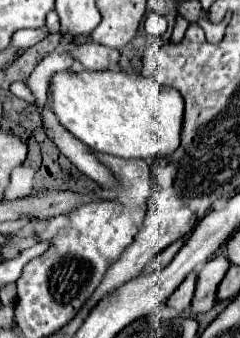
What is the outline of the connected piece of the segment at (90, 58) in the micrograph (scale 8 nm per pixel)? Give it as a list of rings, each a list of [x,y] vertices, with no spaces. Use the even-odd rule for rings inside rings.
[[[62,35],[60,43],[68,49],[68,53],[80,61],[80,65],[84,65],[84,69],[90,71],[108,71],[108,69],[118,69],[120,63],[120,51],[104,47],[100,43],[84,43],[84,45],[72,45],[72,37],[70,35]]]

